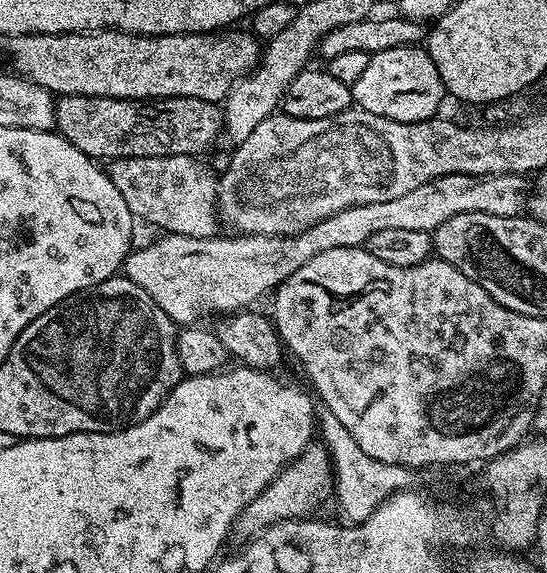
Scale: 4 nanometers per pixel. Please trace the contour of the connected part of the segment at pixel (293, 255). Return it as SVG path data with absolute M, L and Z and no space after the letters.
M445 175L436 177L418 188L404 193L404 197L392 197L392 201L376 201L361 203L348 209L340 209L340 213L332 213L324 221L309 227L298 235L243 235L231 234L231 239L223 237L188 237L187 235L163 234L162 239L150 243L147 247L131 250L124 264L125 278L131 279L168 317L175 325L194 325L201 315L209 311L226 311L222 313L237 313L249 308L262 294L273 292L300 265L312 261L316 253L324 253L324 249L344 249L345 247L360 247L366 244L372 233L380 233L380 229L424 229L433 233L448 217L456 217L456 213L492 213L496 217L513 219L518 211L528 203L528 179L525 175Z

